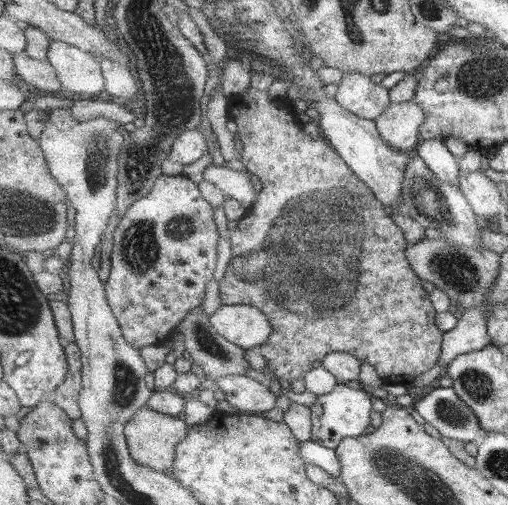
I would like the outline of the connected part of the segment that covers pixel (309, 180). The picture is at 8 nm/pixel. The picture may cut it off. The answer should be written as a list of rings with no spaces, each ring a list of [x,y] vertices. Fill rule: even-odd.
[[[252,87],[246,88],[242,93],[234,95],[229,102],[229,111],[232,119],[238,125],[238,140],[241,146],[241,161],[243,165],[253,172],[263,184],[259,192],[258,201],[254,203],[244,219],[238,223],[238,229],[230,233],[231,261],[228,264],[225,277],[220,282],[221,299],[223,305],[252,305],[260,309],[270,320],[274,331],[270,339],[261,347],[263,358],[267,368],[262,371],[266,376],[266,383],[275,386],[276,381],[286,380],[289,384],[293,381],[304,381],[308,373],[312,371],[312,365],[332,352],[346,352],[358,357],[362,363],[374,365],[378,376],[386,381],[386,384],[412,384],[418,377],[431,371],[442,355],[442,343],[445,336],[437,324],[437,312],[431,294],[422,287],[422,279],[414,272],[413,266],[407,257],[409,243],[404,239],[404,231],[392,221],[390,210],[382,201],[378,201],[372,188],[358,177],[357,173],[342,159],[328,139],[324,135],[317,138],[310,137],[297,114],[293,112],[290,101],[286,98],[272,98],[267,90],[258,90]]]

